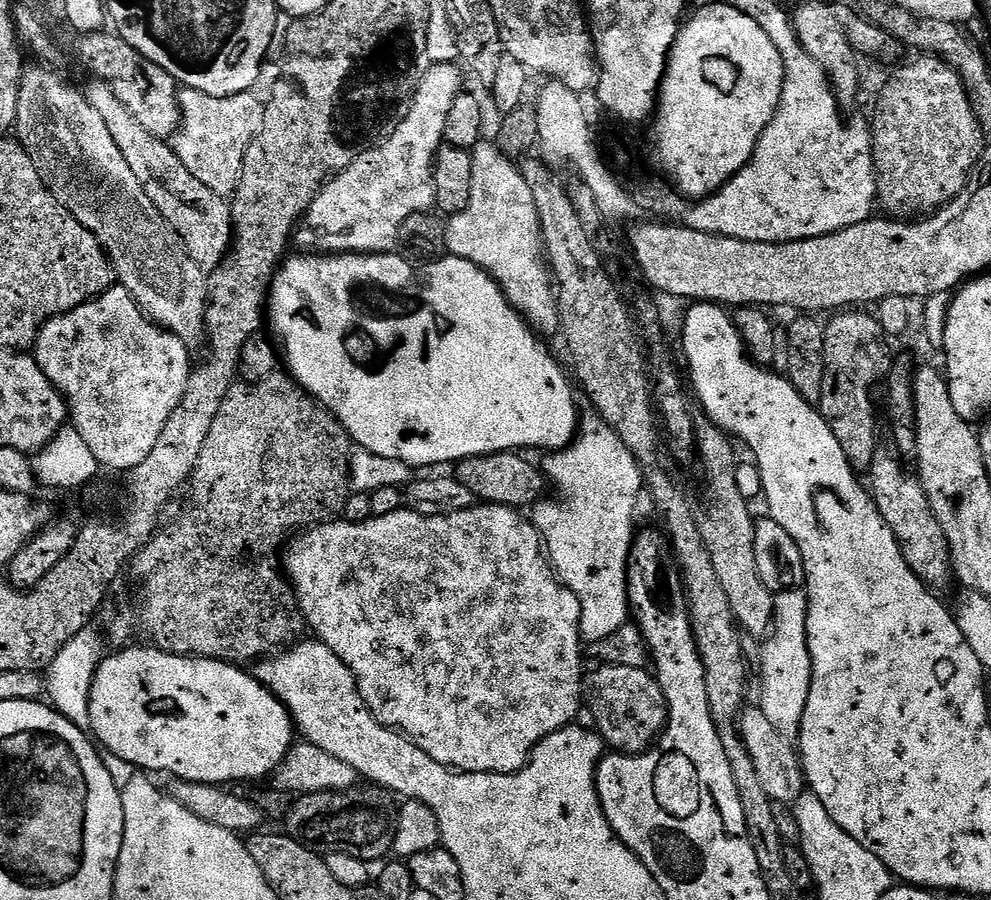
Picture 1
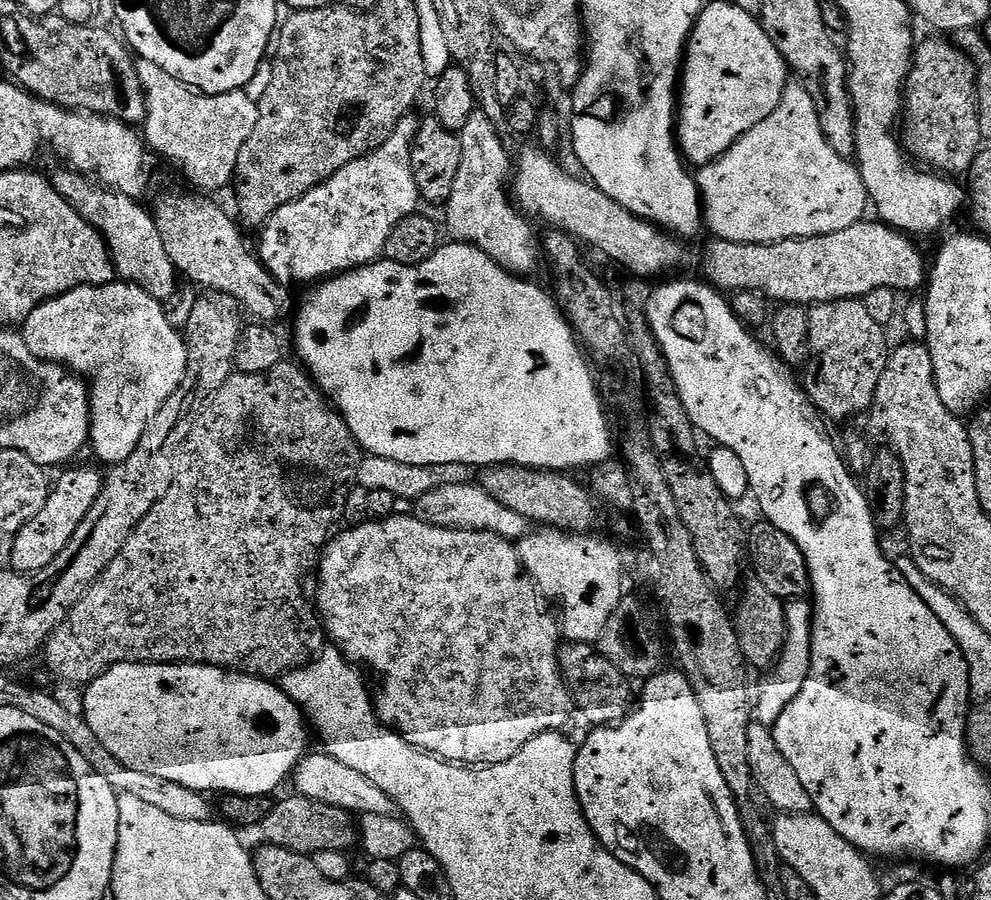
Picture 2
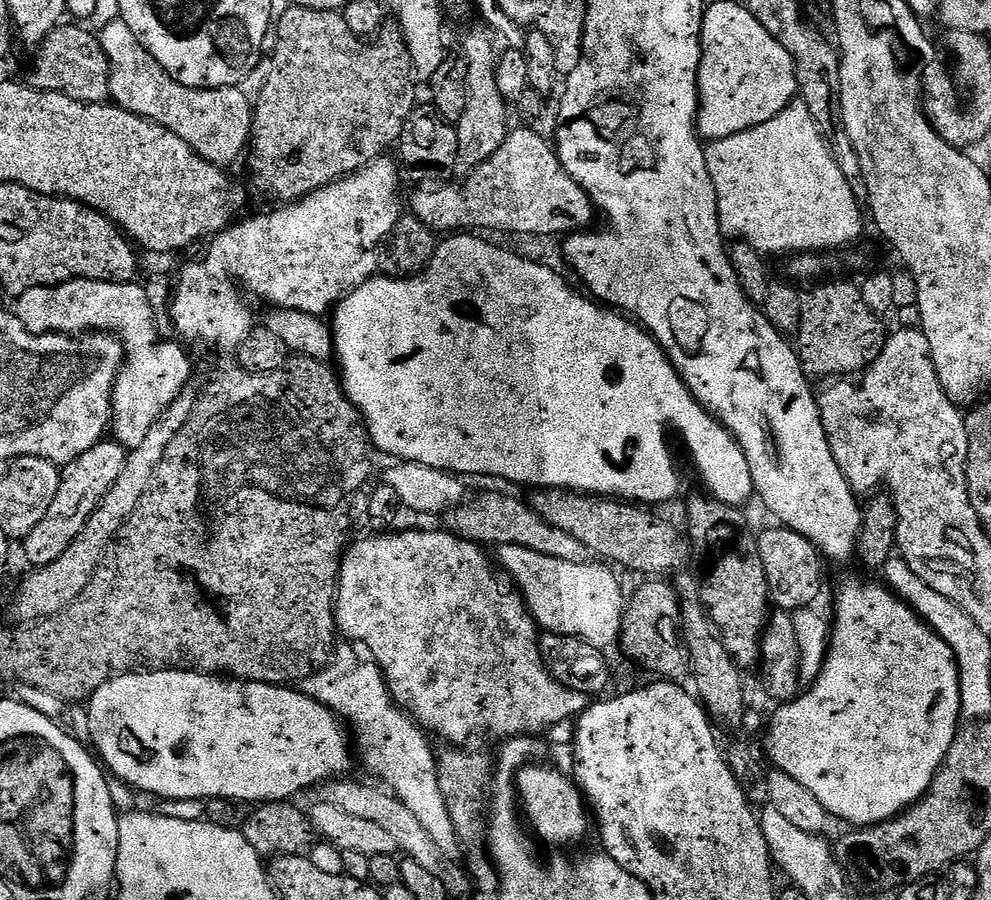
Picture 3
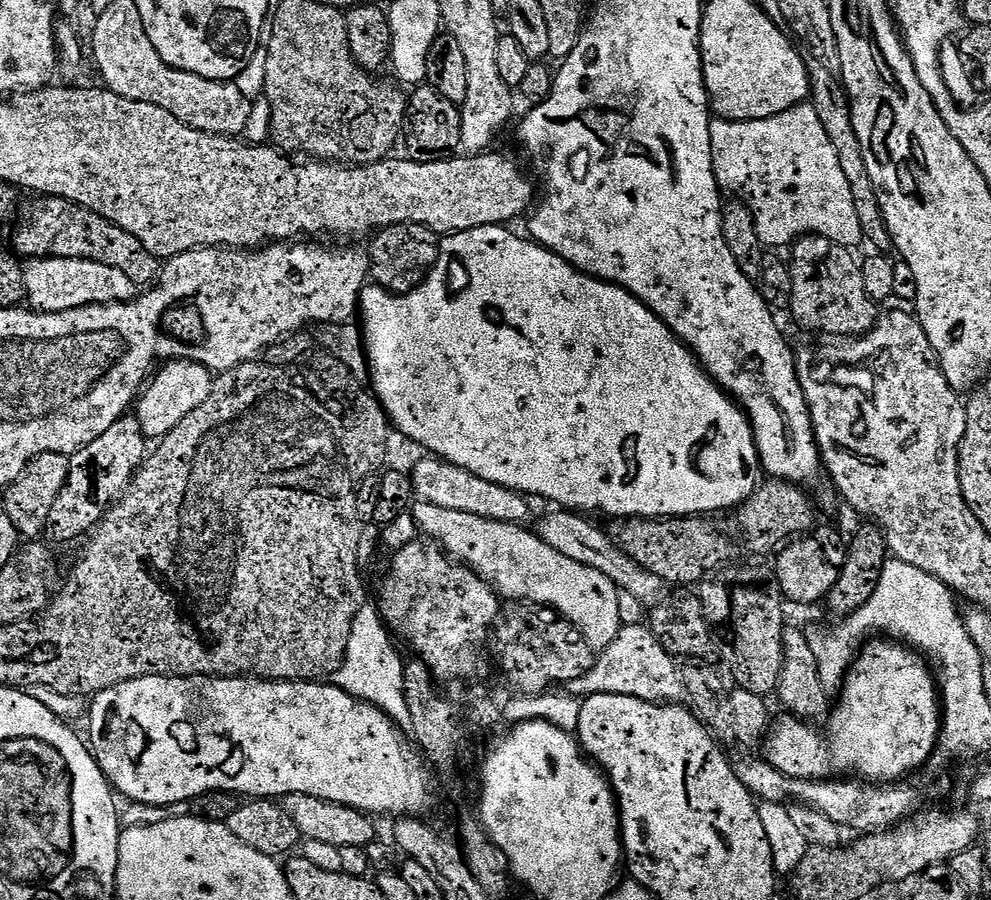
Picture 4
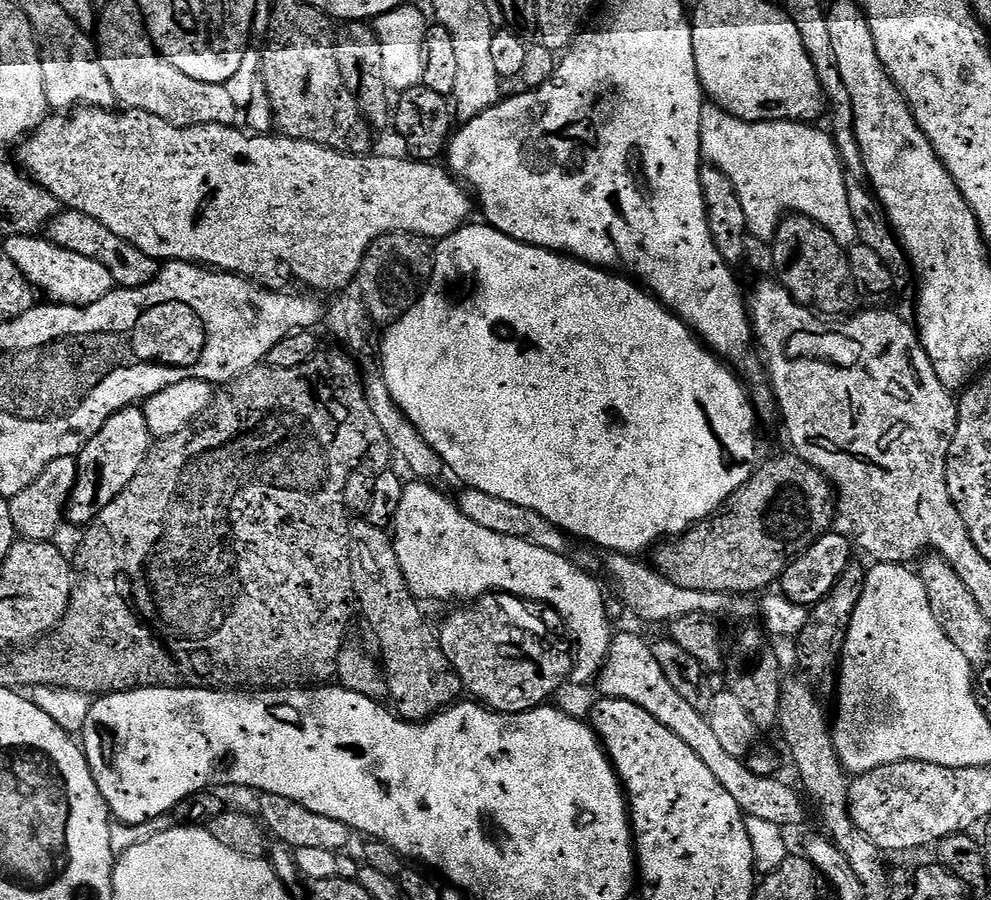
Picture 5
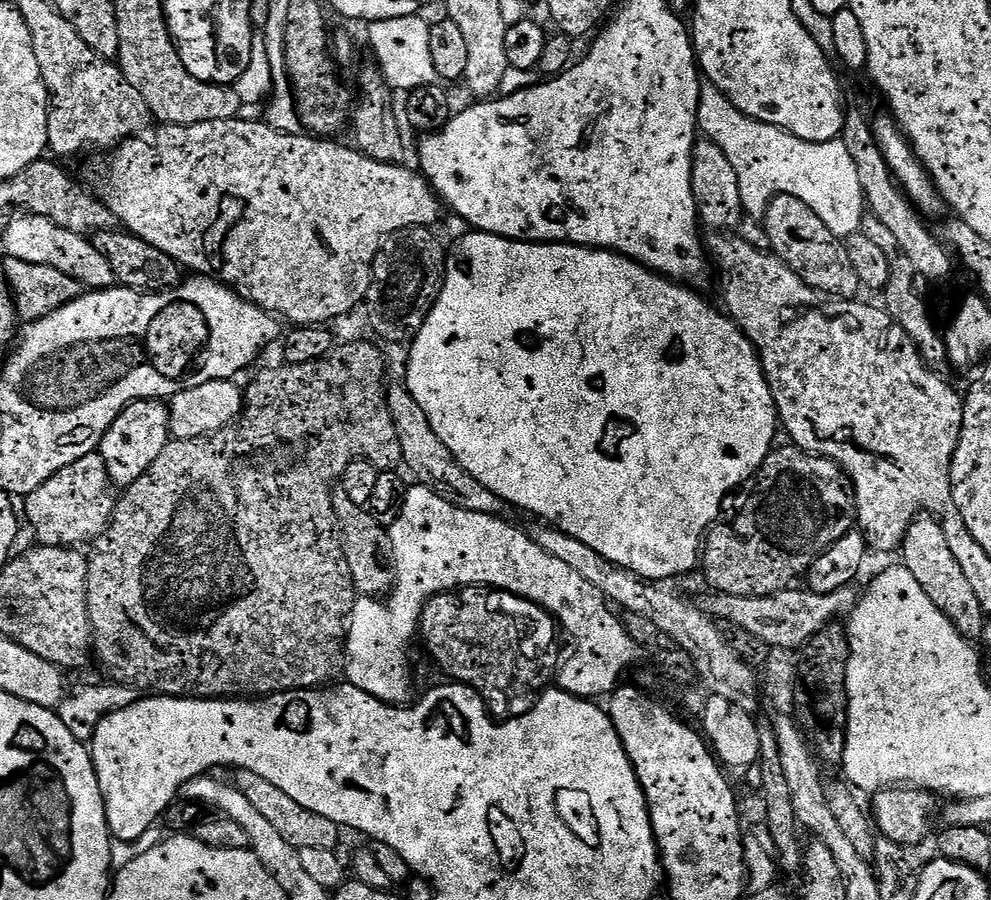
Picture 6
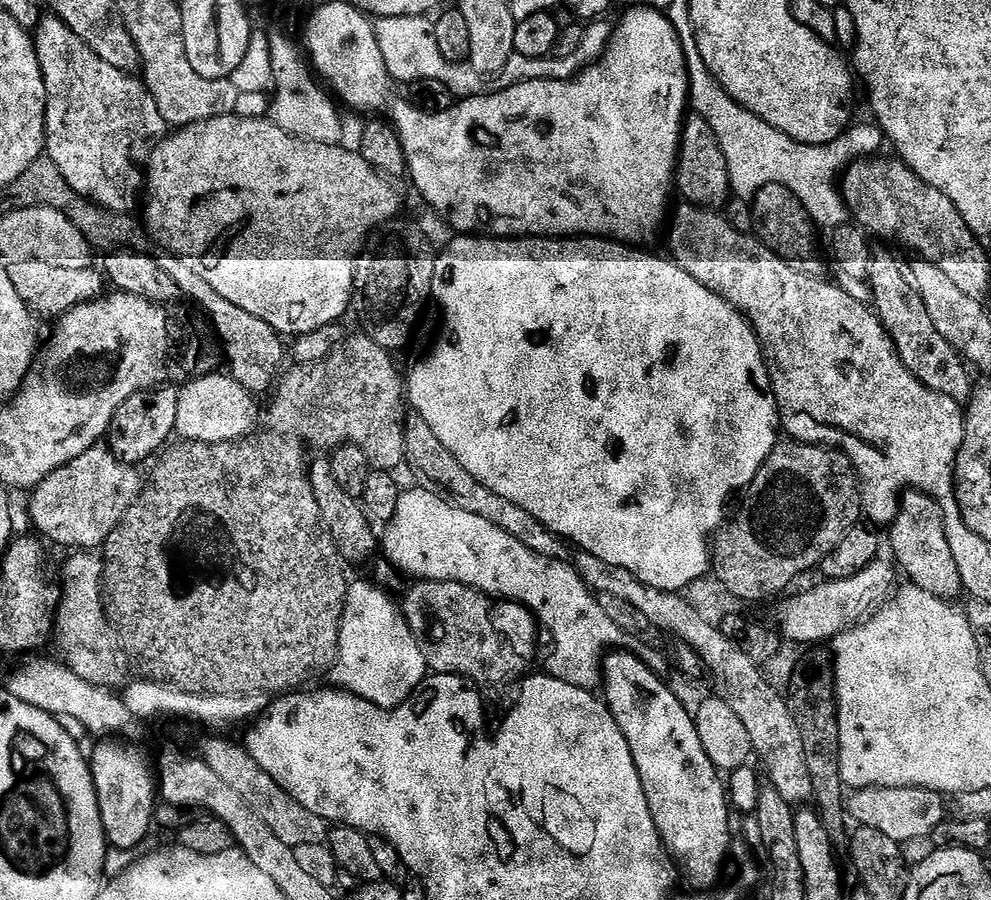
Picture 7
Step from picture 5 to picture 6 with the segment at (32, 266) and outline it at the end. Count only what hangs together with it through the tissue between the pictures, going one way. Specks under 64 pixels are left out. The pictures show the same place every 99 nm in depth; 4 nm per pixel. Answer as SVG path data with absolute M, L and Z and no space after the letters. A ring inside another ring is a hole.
M17 214L2 229L2 236L4 236L4 248L8 251L7 255L13 260L54 266L54 270L62 270L62 274L70 274L81 282L87 282L88 279L96 280L100 276L101 285L108 286L113 283L110 262L106 262L104 255L92 245L91 239L87 235L71 232L50 222L50 218Z

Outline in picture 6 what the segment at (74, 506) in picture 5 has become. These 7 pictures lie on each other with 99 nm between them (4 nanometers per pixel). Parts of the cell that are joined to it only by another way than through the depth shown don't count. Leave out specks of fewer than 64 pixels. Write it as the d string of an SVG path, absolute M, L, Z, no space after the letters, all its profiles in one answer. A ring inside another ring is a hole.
M163 399L134 400L118 414L118 418L100 439L99 453L109 477L116 486L133 484L162 454L170 439L168 431L168 404Z

